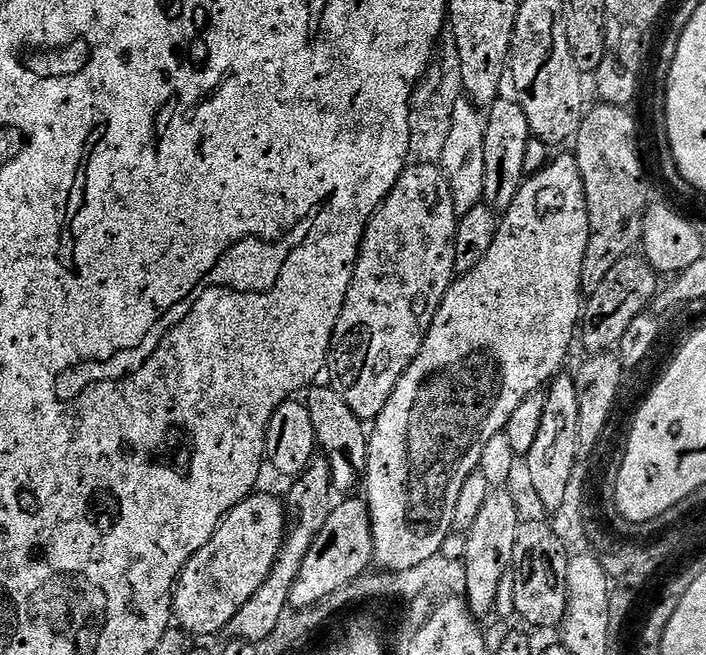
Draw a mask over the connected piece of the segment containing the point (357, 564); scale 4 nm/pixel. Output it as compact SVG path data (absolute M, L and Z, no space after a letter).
M361 497L339 501L315 537L311 550L291 586L288 606L293 610L312 608L322 600L331 598L336 590L352 583L371 567L372 554L372 530L365 501Z

